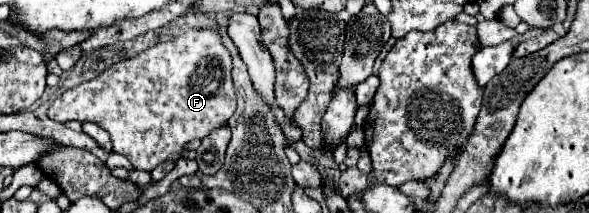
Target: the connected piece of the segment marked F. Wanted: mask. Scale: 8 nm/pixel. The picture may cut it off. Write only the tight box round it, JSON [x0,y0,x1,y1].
[48,30,236,172]

